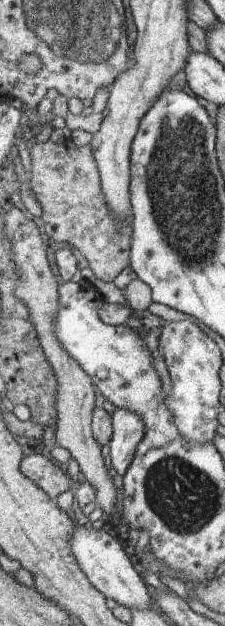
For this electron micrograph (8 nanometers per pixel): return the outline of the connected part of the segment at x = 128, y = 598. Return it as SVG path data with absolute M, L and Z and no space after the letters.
M78 525L75 534L71 534L71 544L77 564L80 564L87 579L98 592L101 592L101 595L112 598L119 605L129 609L147 610L150 608L149 590L127 558L118 540L104 530L95 530L95 528L87 528L85 525Z

